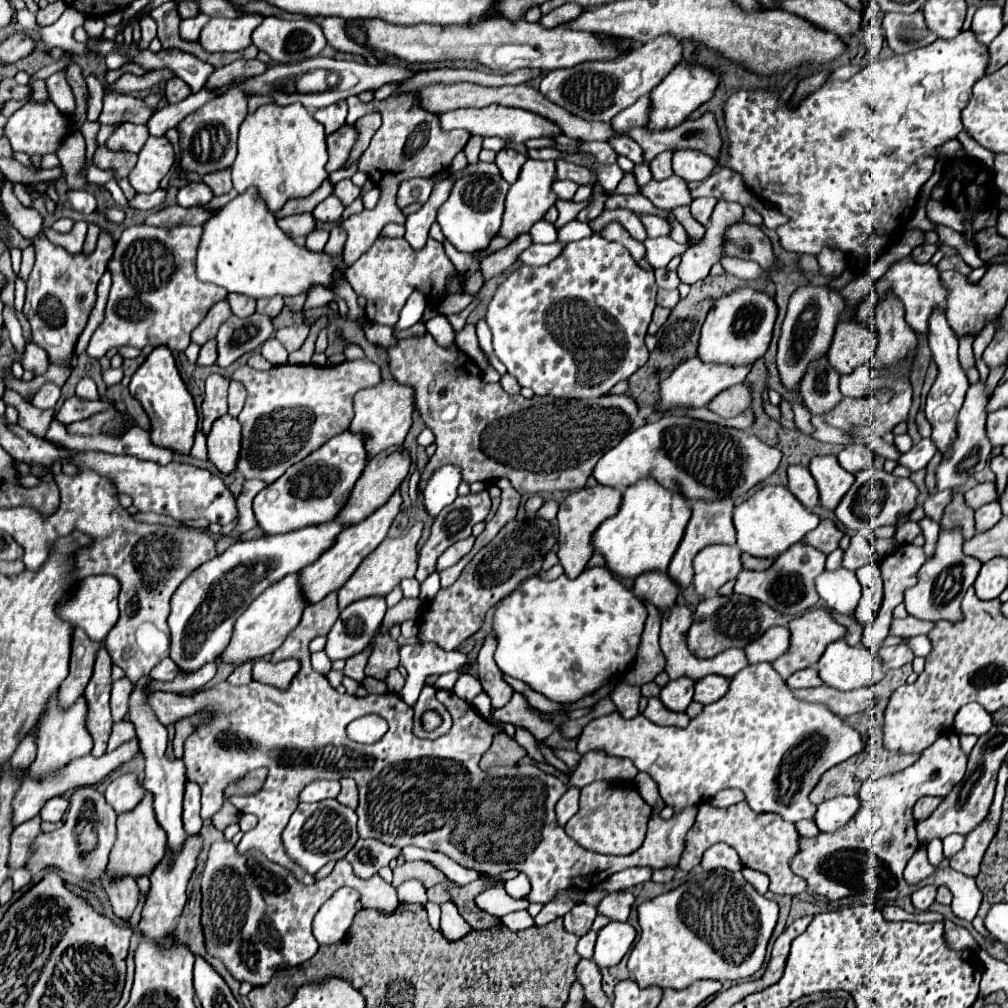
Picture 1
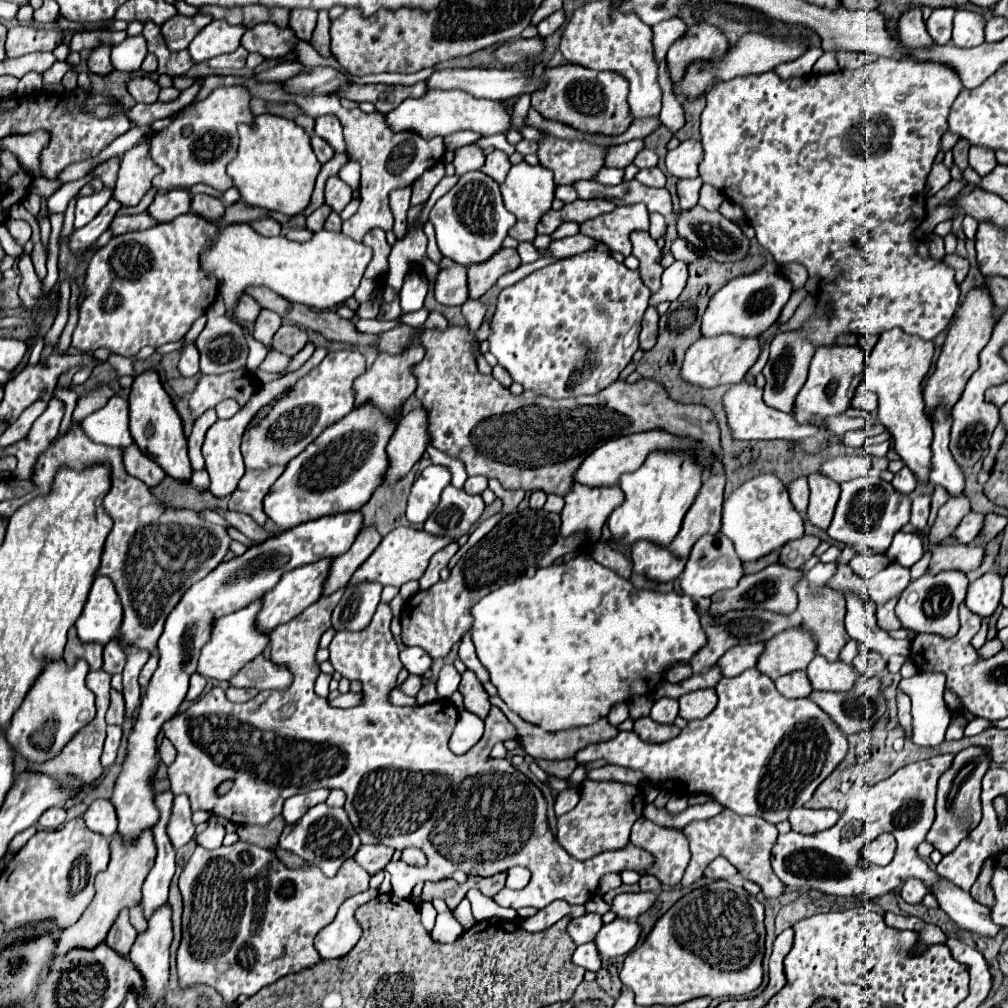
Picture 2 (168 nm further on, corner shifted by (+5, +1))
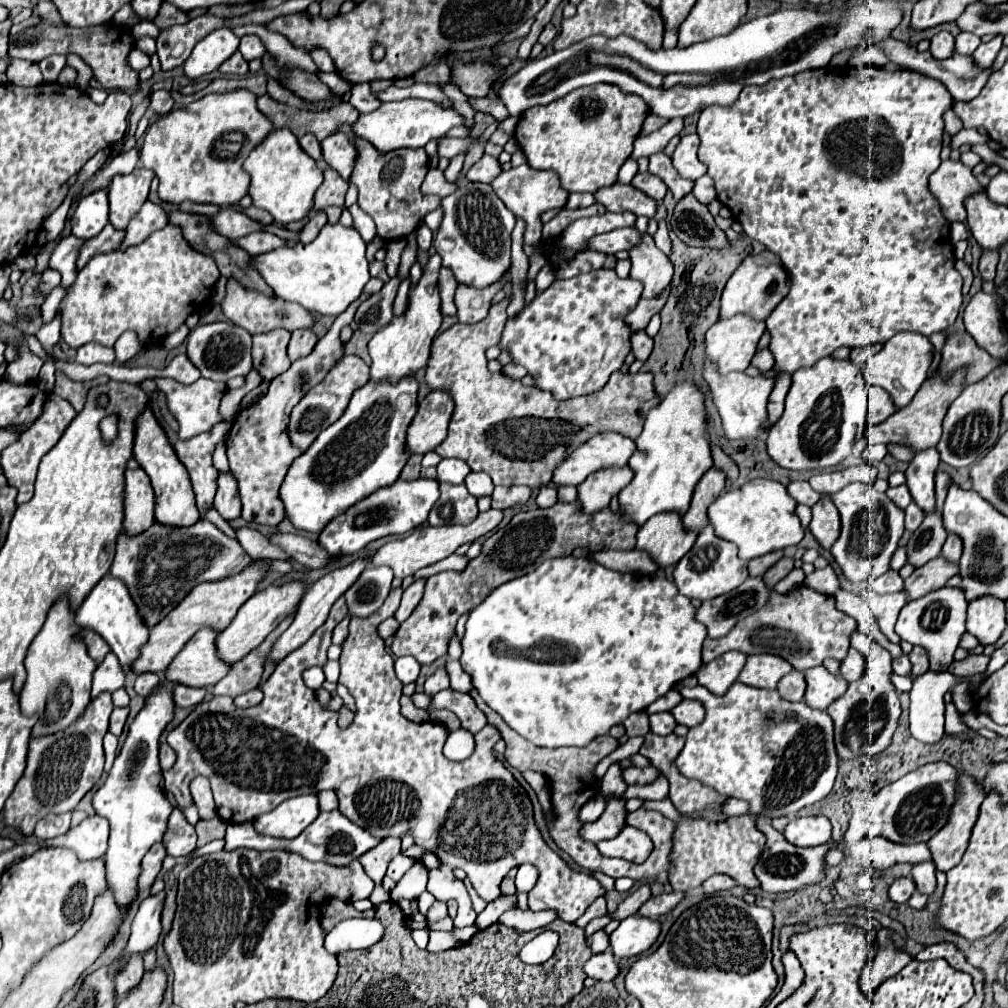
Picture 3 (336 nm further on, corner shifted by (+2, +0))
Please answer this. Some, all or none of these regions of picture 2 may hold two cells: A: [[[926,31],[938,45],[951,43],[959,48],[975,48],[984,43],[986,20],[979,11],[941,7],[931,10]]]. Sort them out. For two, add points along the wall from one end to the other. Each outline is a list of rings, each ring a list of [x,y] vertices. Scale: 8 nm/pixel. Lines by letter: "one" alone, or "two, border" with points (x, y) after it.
A: two, border (955, 12), (952, 18), (951, 42)

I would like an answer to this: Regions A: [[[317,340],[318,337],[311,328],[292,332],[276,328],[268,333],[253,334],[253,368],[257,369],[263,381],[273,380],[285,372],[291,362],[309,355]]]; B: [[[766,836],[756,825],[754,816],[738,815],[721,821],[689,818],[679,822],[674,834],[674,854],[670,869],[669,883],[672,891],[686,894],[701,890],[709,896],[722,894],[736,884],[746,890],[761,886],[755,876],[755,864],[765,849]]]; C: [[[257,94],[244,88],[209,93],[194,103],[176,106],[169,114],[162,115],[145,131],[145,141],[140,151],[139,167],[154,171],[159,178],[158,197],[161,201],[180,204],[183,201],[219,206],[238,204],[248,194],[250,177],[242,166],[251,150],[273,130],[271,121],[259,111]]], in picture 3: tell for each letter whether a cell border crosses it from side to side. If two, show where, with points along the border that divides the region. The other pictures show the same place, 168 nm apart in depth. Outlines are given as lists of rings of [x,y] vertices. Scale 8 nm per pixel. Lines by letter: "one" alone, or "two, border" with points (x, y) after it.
A: two, border (291, 332), (285, 350), (286, 355), (291, 361)
B: two, border (736, 883), (728, 874), (717, 872), (702, 884), (701, 889)
C: one

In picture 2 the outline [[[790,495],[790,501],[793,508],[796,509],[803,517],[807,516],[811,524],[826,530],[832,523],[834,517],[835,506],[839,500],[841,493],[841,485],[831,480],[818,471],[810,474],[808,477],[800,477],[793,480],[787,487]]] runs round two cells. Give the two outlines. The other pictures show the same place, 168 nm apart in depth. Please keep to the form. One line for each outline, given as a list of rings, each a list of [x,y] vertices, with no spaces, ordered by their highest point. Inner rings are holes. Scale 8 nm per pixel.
[[[818,471],[807,477],[810,494],[807,518],[811,524],[826,530],[832,523],[835,506],[841,493],[841,485]]]
[[[800,477],[793,480],[787,489],[789,491],[790,501],[792,502],[793,508],[796,509],[800,515],[805,517],[807,515],[810,494],[807,477]]]

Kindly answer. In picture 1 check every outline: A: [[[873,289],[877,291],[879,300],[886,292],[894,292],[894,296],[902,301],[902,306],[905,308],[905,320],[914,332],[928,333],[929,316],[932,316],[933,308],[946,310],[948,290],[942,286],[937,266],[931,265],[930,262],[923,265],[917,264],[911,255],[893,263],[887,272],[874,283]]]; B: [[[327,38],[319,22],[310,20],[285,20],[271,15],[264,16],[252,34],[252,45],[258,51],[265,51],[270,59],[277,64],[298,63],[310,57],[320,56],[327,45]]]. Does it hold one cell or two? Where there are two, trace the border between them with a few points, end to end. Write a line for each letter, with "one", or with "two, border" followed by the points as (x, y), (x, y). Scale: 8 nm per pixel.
A: one
B: one

